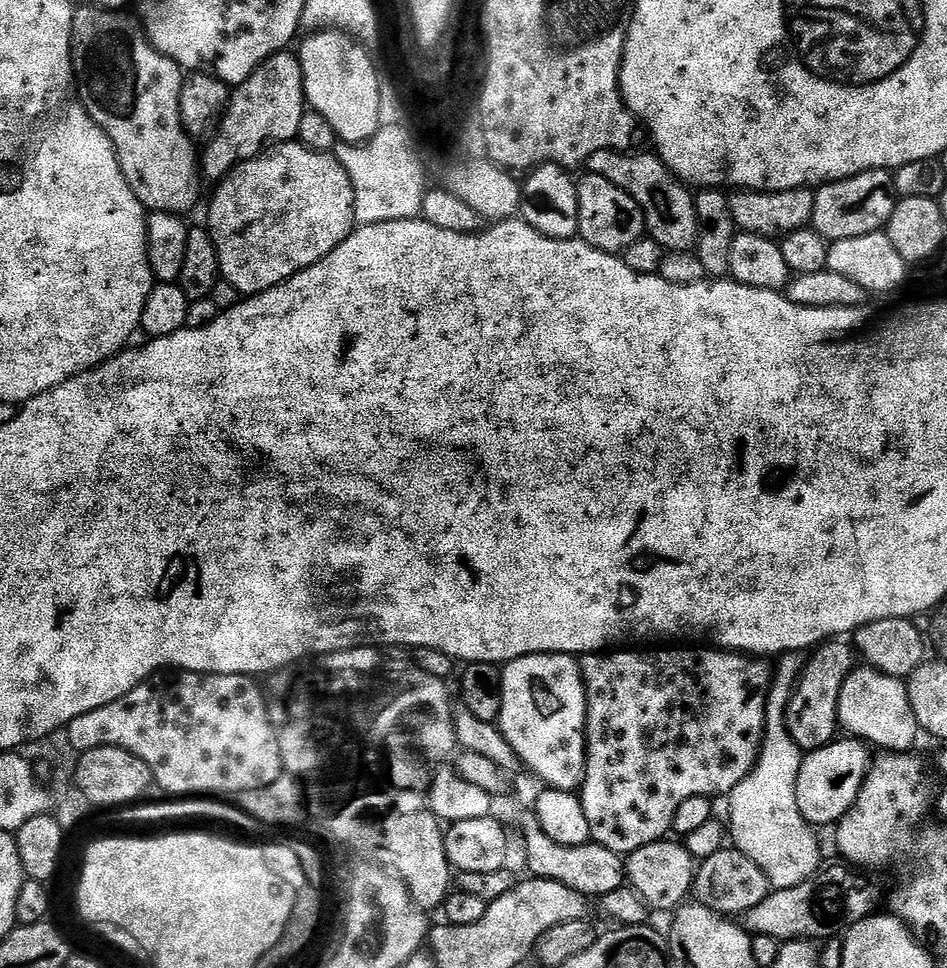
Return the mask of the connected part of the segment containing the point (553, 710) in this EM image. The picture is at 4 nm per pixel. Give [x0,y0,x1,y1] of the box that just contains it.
[498,654,588,792]

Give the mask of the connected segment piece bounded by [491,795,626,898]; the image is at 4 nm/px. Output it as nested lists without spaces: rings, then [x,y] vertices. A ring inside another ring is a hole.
[[[511,795],[495,797],[491,816],[510,830],[513,837],[520,836],[520,844],[524,847],[524,864],[532,871],[529,873],[533,877],[560,882],[562,886],[580,892],[585,898],[599,898],[625,887],[626,864],[621,853],[606,850],[606,846],[595,842],[573,848],[558,846],[558,842],[546,838],[535,811],[531,807],[523,808],[522,805],[515,804],[512,799]]]

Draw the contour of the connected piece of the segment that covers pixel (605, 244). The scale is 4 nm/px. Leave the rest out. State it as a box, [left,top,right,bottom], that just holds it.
[576,174,646,254]

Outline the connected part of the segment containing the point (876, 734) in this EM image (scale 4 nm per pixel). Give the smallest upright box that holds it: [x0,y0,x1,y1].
[838,666,922,754]

